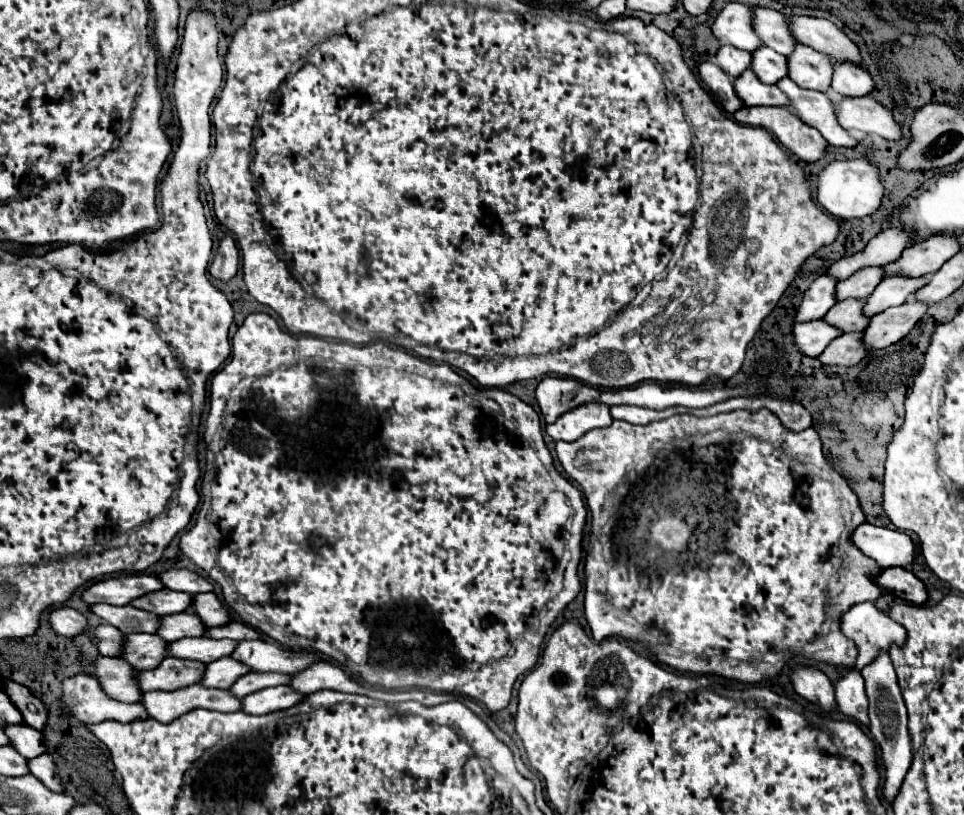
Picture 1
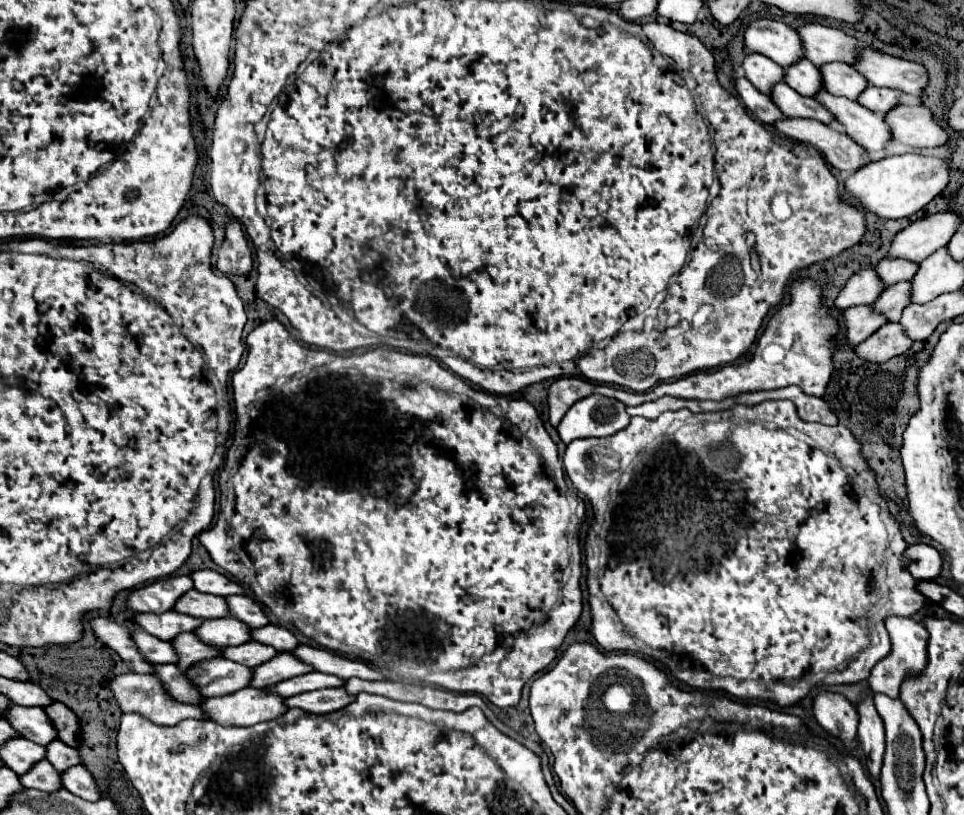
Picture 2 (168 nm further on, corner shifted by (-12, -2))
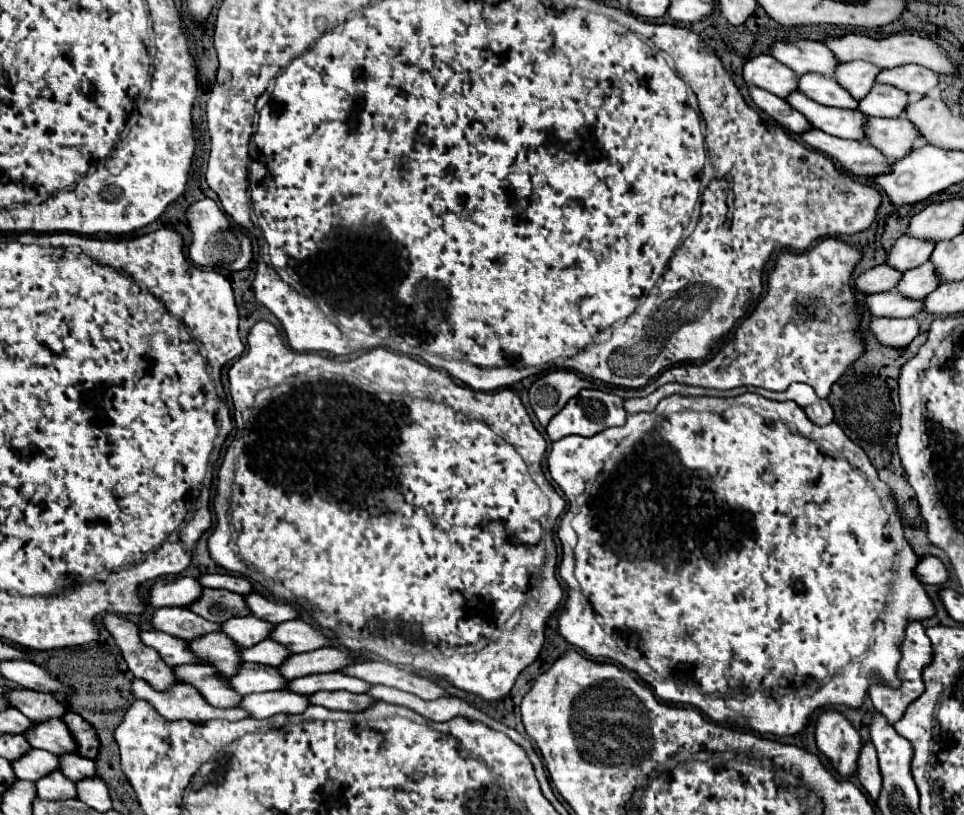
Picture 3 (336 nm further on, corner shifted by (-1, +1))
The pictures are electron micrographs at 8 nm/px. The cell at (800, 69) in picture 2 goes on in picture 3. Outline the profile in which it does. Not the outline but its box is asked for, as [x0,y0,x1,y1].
[800,75,858,109]

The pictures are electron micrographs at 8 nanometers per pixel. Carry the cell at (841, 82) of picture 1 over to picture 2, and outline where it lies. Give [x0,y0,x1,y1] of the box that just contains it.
[857,86,901,114]

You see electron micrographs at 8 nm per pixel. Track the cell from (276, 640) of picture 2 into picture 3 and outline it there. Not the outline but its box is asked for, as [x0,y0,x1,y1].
[272,619,332,653]

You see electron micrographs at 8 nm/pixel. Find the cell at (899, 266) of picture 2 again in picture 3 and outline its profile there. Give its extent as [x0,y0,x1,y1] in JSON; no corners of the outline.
[886,235,936,271]

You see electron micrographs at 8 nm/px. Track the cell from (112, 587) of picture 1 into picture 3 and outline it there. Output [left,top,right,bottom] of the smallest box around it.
[150,577,204,607]

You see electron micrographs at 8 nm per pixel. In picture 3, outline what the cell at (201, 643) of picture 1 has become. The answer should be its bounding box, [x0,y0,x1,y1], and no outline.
[240,639,290,667]

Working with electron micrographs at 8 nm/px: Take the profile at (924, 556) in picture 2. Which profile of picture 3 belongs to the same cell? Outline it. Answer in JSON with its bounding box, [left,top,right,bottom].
[916,557,948,585]

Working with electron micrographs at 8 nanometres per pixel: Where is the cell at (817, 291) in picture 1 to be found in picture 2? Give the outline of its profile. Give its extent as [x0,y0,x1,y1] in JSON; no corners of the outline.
[835,270,885,310]

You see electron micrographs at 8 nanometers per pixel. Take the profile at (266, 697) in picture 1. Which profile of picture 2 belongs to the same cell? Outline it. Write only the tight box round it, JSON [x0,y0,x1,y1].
[283,688,353,714]

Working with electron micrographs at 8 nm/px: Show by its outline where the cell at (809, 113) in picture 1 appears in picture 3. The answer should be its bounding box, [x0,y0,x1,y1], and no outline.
[868,117,922,159]

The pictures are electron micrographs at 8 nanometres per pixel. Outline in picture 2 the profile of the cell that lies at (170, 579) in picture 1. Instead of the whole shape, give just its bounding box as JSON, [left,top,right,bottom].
[191,570,243,596]

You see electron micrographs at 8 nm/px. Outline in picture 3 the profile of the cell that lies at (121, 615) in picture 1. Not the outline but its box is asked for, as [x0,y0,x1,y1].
[152,607,222,639]

